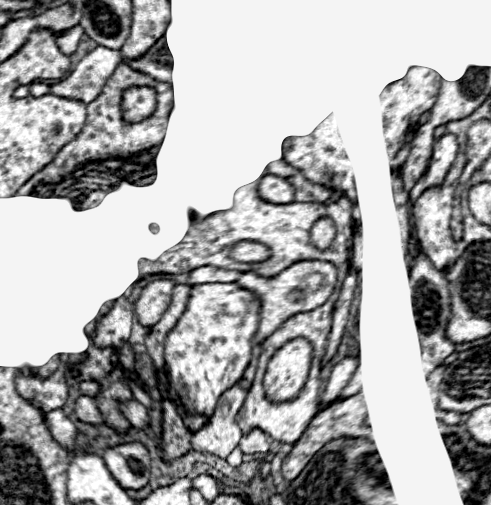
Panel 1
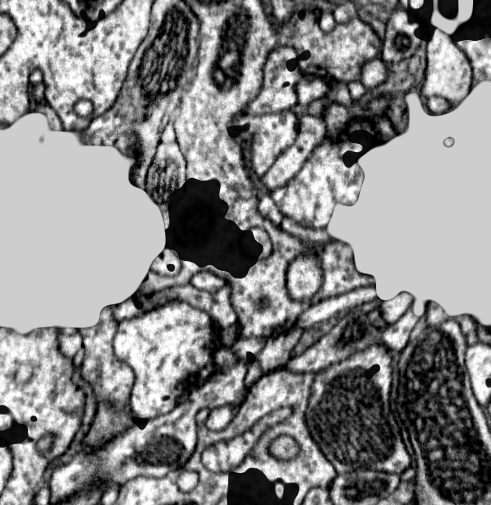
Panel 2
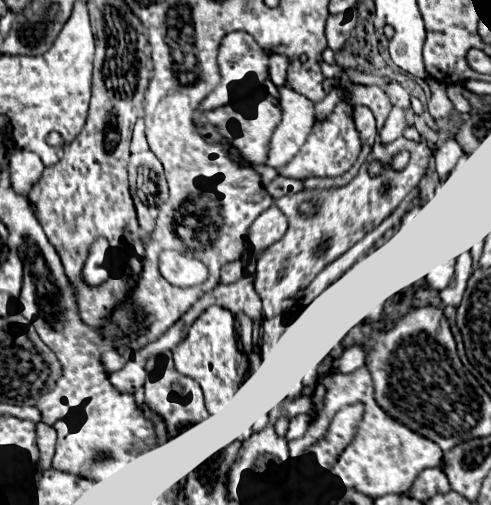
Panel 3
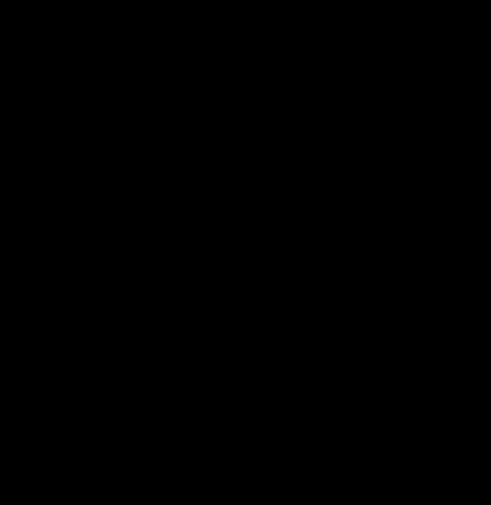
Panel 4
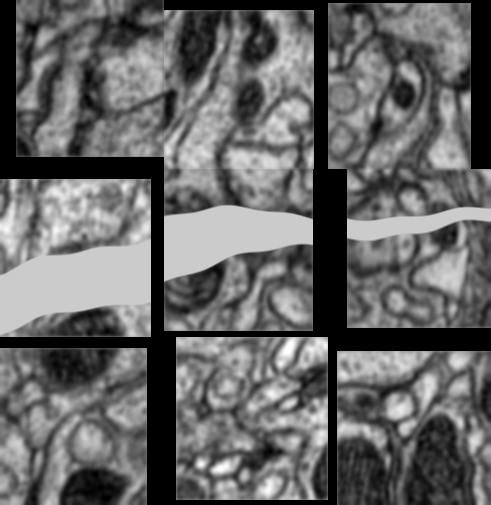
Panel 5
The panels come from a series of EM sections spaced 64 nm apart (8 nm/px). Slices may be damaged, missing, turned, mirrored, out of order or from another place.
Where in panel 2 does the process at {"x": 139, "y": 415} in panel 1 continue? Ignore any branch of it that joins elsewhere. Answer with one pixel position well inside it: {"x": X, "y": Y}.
{"x": 376, "y": 74}

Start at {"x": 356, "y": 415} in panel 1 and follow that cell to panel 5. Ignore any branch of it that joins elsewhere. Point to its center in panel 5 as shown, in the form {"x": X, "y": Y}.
{"x": 460, "y": 389}

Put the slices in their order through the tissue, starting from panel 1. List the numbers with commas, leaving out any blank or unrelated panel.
1, 2, 3, 5

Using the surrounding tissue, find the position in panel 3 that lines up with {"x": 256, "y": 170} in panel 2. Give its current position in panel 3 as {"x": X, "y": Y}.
{"x": 254, "y": 155}

